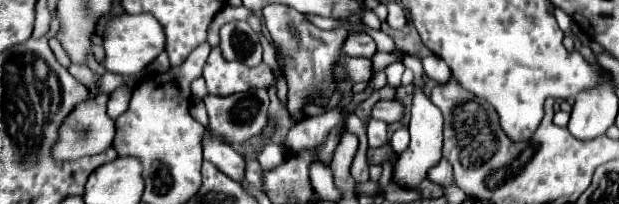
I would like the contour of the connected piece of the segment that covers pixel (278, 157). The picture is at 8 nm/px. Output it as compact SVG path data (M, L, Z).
M271 143L271 145L267 145L263 149L263 153L259 155L257 161L259 161L263 171L273 171L273 169L277 169L285 161L285 147Z

